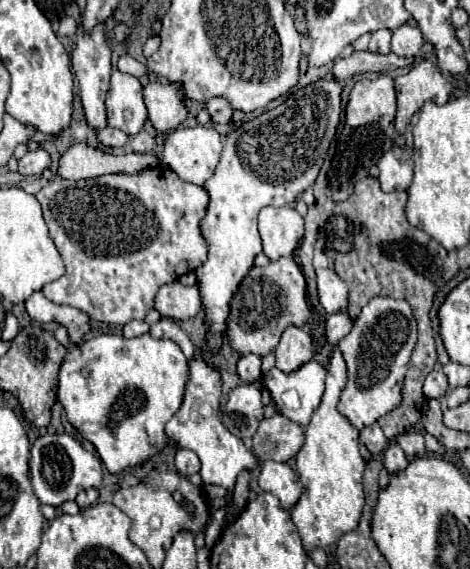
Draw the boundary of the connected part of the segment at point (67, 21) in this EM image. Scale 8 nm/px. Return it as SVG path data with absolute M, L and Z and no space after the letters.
M64 17L60 20L59 36L73 36L77 30L77 20L71 17Z

